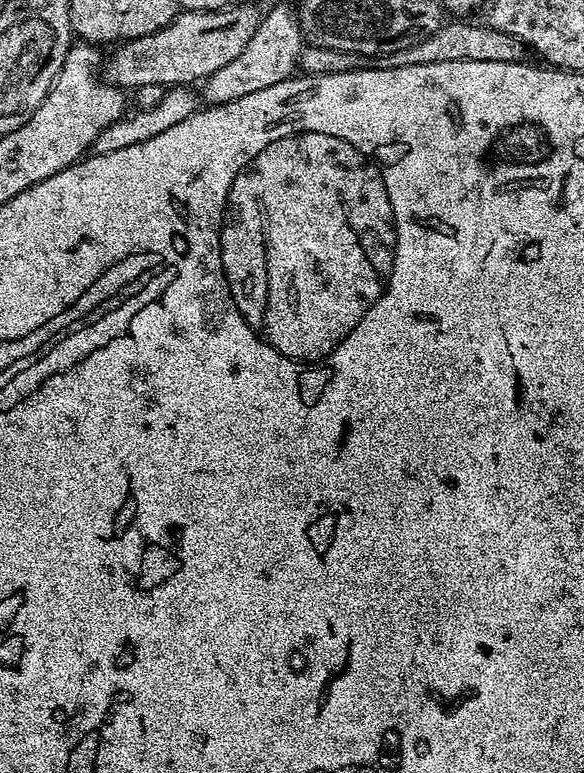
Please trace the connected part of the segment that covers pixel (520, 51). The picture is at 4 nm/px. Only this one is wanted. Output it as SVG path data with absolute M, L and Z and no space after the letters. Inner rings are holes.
M456 18L451 22L453 24L441 23L440 28L434 30L434 34L425 36L410 46L375 57L375 67L401 68L430 62L514 62L518 64L525 59L525 46L521 40L514 38L514 34L494 30L482 22L468 24L472 22L464 18Z

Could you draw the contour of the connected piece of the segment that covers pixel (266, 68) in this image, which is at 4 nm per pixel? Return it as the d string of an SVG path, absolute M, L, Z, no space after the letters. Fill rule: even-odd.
M280 4L269 12L263 13L258 30L254 30L254 38L246 45L246 50L222 66L222 70L214 70L202 84L202 100L205 105L234 102L234 98L243 98L245 94L254 94L258 90L266 90L266 86L274 86L277 82L292 79L300 63L300 52L306 41L300 33L300 22L295 11Z

